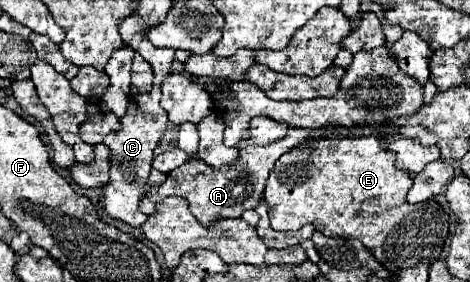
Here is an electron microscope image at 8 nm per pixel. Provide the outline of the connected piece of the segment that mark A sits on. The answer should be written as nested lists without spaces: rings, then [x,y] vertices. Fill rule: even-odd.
[[[290,126],[288,134],[282,138],[282,142],[272,142],[268,146],[246,146],[246,148],[240,150],[234,164],[222,166],[222,168],[212,168],[206,162],[202,162],[198,158],[198,154],[194,154],[194,156],[190,156],[188,162],[184,162],[184,166],[170,172],[166,176],[166,182],[160,188],[152,188],[150,194],[142,198],[140,210],[144,214],[152,216],[156,212],[156,204],[162,198],[166,198],[166,196],[184,196],[190,204],[190,212],[204,226],[208,226],[210,222],[214,222],[218,218],[240,218],[242,212],[254,210],[260,204],[266,180],[268,180],[268,172],[272,170],[274,162],[284,152],[292,150],[294,146],[300,146],[304,140],[316,138],[316,136],[326,136],[328,128],[334,128],[334,126],[324,126],[320,130],[304,130],[304,128],[292,128]]]

